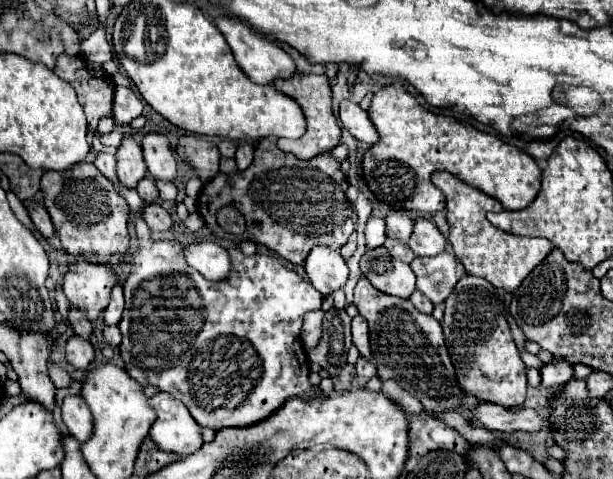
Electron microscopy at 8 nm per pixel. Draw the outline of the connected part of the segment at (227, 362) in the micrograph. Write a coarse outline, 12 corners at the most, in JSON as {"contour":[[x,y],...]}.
{"contour":[[178,241],[124,281],[132,379],[200,427],[256,425],[320,395],[298,337],[322,305],[280,257],[230,279]]}

